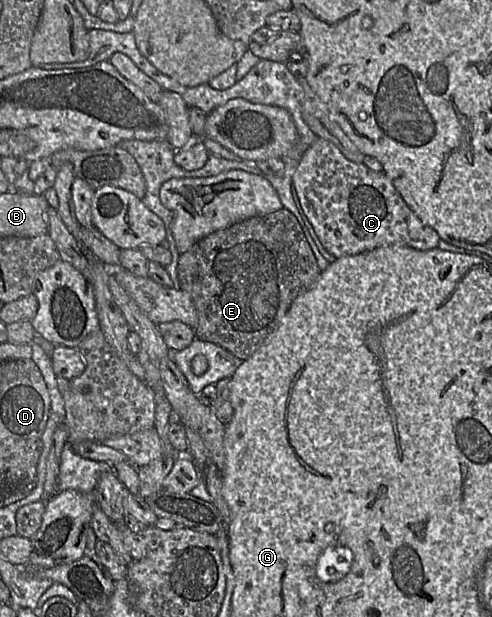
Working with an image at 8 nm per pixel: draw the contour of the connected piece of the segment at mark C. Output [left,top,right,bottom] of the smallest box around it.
[292,137,439,259]

